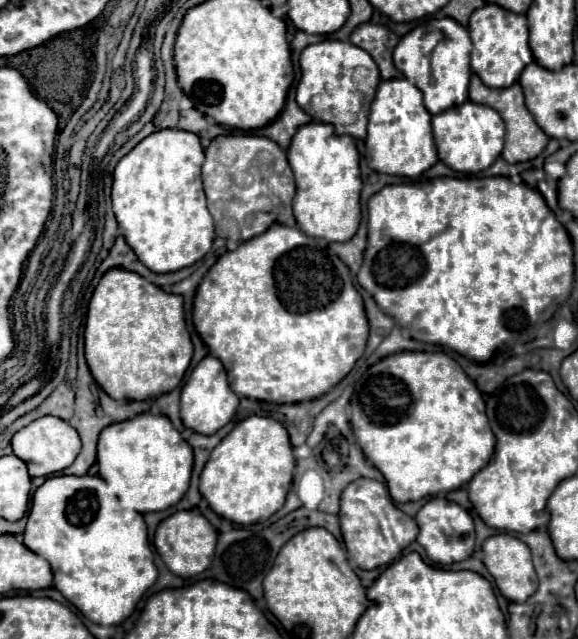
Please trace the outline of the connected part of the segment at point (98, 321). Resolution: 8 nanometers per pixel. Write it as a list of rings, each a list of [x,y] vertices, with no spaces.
[[[109,269],[89,301],[85,321],[85,359],[93,379],[111,397],[147,401],[173,391],[193,357],[183,315],[183,297],[165,293],[141,275]]]

